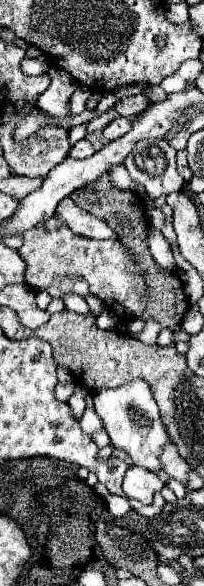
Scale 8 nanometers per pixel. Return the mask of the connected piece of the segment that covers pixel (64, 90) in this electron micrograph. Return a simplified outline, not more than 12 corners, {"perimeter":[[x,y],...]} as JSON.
{"perimeter":[[50,68],[48,90],[38,108],[68,118],[68,100],[76,84],[64,70]]}

